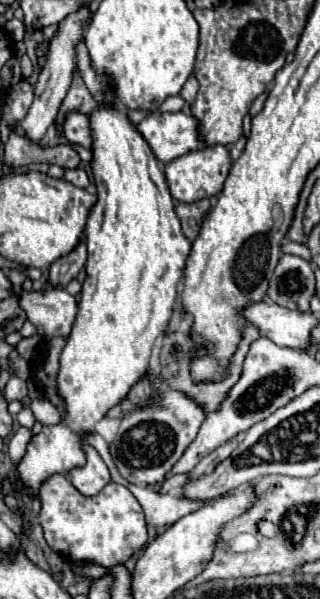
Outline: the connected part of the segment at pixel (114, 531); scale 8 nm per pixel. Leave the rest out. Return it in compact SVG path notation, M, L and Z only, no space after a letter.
M53 475L41 487L39 525L45 531L47 545L75 565L93 563L105 569L127 563L127 559L147 543L147 525L143 509L133 493L117 483L109 483L95 497L83 497L65 477Z

